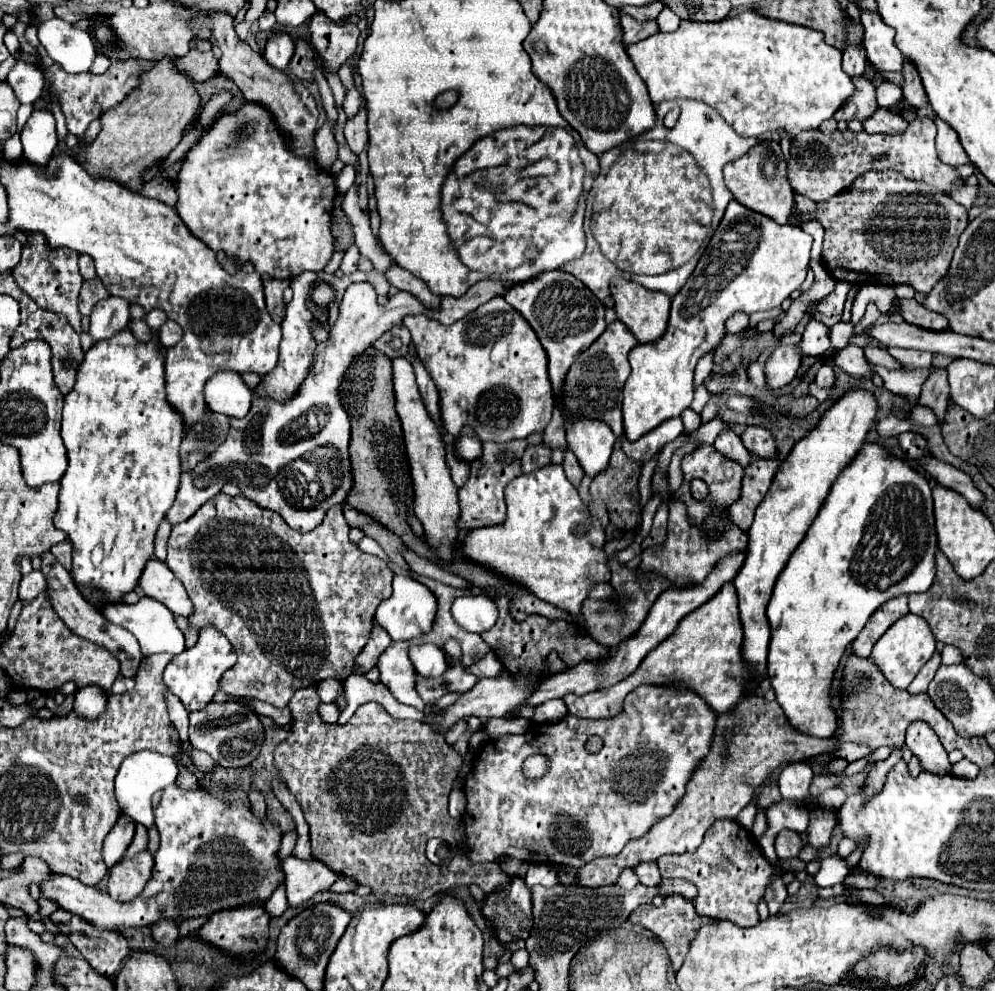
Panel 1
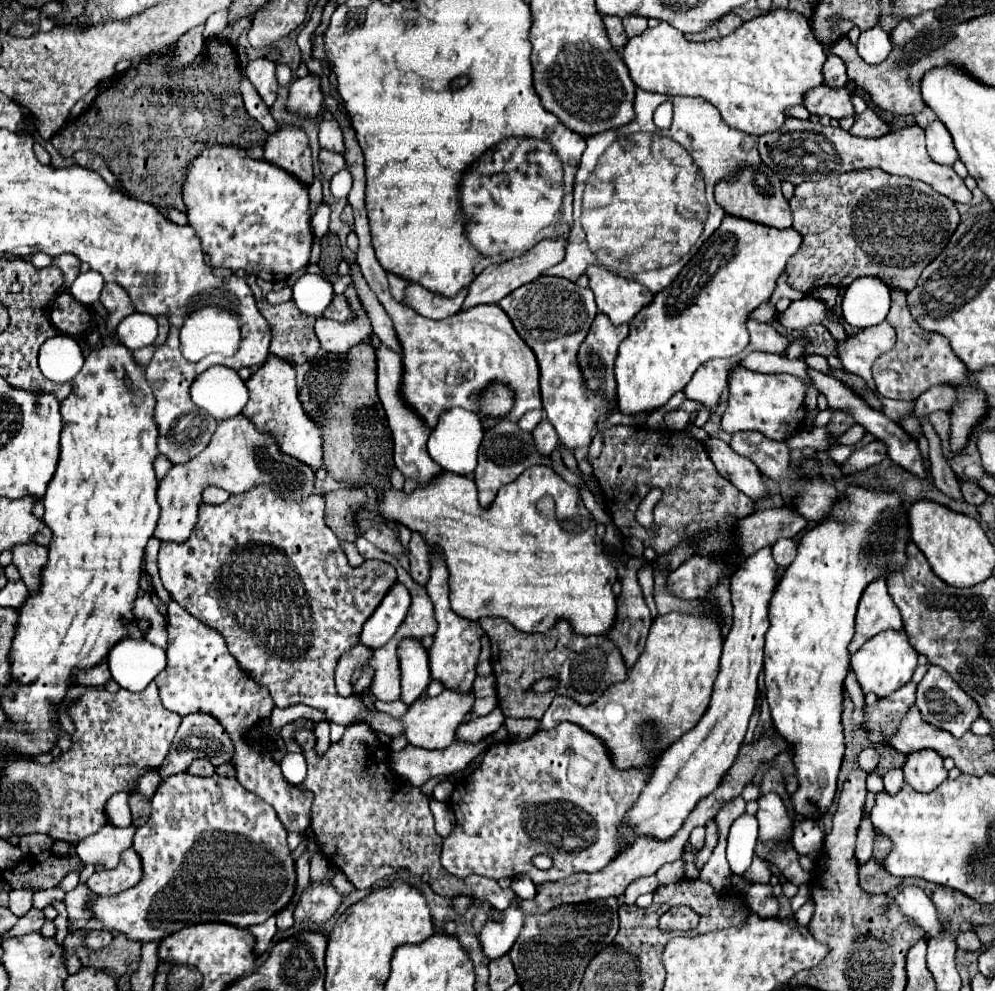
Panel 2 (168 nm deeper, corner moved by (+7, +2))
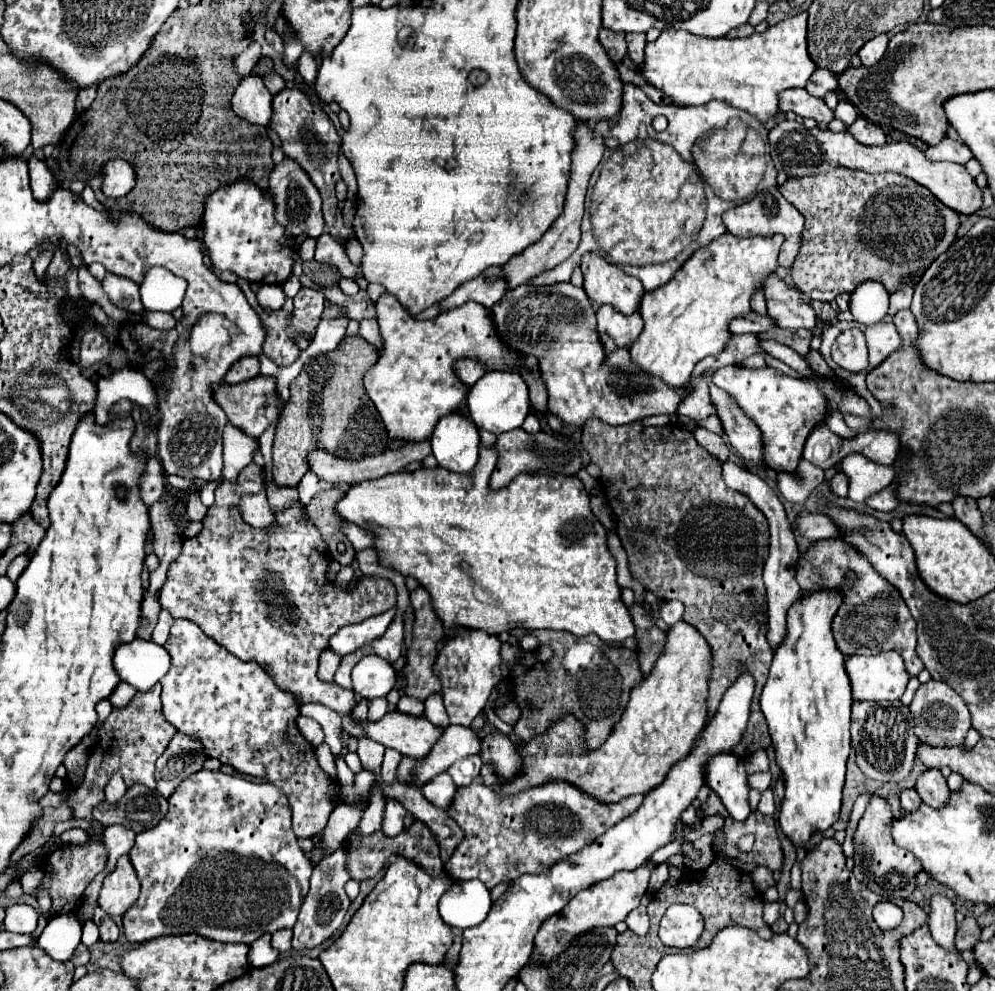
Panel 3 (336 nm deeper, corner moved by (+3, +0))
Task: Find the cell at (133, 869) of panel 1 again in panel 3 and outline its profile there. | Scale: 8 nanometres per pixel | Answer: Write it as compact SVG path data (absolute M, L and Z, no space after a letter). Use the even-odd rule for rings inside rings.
M127 855L117 861L117 867L111 875L105 877L99 905L113 917L123 917L125 911L139 899L139 879Z

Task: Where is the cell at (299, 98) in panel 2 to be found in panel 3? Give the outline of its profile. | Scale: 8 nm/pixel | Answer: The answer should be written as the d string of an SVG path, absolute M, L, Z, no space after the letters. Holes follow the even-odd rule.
M283 89L281 93L273 95L271 105L273 105L273 117L267 127L279 135L281 151L285 153L285 157L299 163L299 167L307 173L307 177L319 189L321 199L323 199L325 223L329 227L329 233L335 239L339 239L337 235L339 235L339 229L343 227L343 217L341 217L341 211L337 209L337 197L335 197L335 185L341 179L339 163L337 163L337 159L341 155L339 133L335 133L335 127L333 127L331 119L327 117L327 113L319 107L313 107L309 103L307 95L301 93L299 89Z

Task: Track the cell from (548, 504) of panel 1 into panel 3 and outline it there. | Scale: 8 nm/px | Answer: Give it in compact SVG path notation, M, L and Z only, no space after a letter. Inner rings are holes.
M495 445L491 447L479 447L479 458L475 465L475 471L469 471L467 475L455 475L453 471L443 471L443 467L437 469L421 469L421 471L401 471L401 473L389 473L379 479L363 481L363 483L353 483L349 491L345 493L343 499L335 503L335 513L343 517L349 523L359 525L361 529L377 535L373 545L379 555L379 563L383 567L399 571L403 577L415 577L419 585L431 595L433 599L433 611L443 623L445 637L453 637L457 629L481 629L491 635L499 635L503 631L511 629L527 629L527 631L537 631L537 629L555 629L555 631L569 631L577 637L595 633L601 641L607 643L623 643L625 639L635 635L635 625L629 615L629 609L621 601L621 587L617 585L617 573L615 573L615 557L607 549L607 531L599 523L599 519L593 515L589 509L589 493L585 491L583 483L575 476L563 477L551 474L522 473L515 477L503 491L491 491L487 487L487 479L494 471L498 460L498 453Z

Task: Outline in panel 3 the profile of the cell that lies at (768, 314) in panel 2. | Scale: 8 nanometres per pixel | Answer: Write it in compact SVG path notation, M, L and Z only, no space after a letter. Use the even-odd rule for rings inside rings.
M771 187L767 191L761 191L757 193L751 201L739 205L739 207L733 207L729 211L725 211L723 215L723 223L727 227L727 231L731 235L761 235L761 237L771 237L771 235L783 235L785 241L783 241L783 247L781 247L781 253L778 256L778 264L783 267L789 267L791 263L795 261L797 253L799 253L799 247L801 247L801 233L803 233L803 215L783 199L783 195L779 193L777 187Z

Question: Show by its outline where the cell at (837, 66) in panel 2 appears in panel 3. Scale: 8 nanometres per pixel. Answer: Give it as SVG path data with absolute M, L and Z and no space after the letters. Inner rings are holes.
M817 69L807 81L805 89L813 97L823 97L827 91L837 91L837 75L827 69Z

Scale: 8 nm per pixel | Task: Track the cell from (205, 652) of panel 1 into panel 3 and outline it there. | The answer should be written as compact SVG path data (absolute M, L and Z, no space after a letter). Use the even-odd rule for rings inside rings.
M187 619L175 621L165 649L171 655L171 667L161 679L167 723L199 741L207 757L215 757L243 775L263 775L271 785L283 789L291 803L297 837L321 833L335 807L331 807L331 791L327 791L329 775L319 767L315 747L297 729L297 699L279 691L259 663L237 659Z

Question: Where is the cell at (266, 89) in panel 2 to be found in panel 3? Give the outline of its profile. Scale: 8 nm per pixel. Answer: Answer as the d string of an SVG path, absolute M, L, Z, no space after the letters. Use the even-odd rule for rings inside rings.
M249 75L239 83L231 97L231 109L235 115L253 125L267 125L271 119L273 95L263 85L263 77Z

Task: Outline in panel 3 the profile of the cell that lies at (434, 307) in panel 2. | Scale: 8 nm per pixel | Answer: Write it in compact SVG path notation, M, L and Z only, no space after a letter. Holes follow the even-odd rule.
M489 267L477 279L467 281L459 289L455 289L453 295L441 303L441 307L443 307L443 311L447 311L447 309L459 307L461 303L467 303L467 301L477 301L483 307L491 307L497 301L501 301L503 293L507 289L509 289L509 285L505 281L503 267Z

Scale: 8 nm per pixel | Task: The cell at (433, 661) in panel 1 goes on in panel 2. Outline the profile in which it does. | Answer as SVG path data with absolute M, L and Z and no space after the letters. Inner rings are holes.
M405 637L397 649L401 663L401 699L411 705L427 689L429 677L429 657L427 649L415 637Z

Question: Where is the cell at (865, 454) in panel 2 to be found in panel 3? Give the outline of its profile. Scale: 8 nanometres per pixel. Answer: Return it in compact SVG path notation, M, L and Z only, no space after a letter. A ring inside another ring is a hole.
M835 473L831 479L831 493L837 497L847 497L847 477L841 473Z

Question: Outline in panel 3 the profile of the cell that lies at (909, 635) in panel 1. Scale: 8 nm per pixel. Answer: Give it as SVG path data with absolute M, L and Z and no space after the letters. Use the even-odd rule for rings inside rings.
M885 651L871 657L847 657L845 671L851 681L853 699L859 701L897 701L909 681L897 651Z

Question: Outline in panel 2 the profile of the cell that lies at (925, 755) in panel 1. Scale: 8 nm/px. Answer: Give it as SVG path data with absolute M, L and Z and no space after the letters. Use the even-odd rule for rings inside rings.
M921 749L921 753L909 753L905 757L903 773L905 781L921 793L929 793L947 779L943 759L933 749Z

